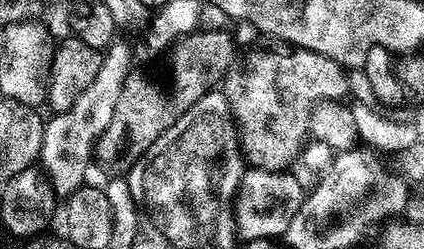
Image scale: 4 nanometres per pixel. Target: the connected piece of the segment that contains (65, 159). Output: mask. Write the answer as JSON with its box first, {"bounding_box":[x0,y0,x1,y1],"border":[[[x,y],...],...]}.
{"bounding_box":[39,41,134,197],"border":[[[120,41],[110,43],[102,54],[95,81],[91,81],[91,85],[87,85],[87,89],[83,89],[83,93],[75,97],[75,105],[71,105],[71,109],[56,112],[52,116],[54,119],[50,118],[46,122],[39,161],[53,186],[54,196],[64,197],[86,186],[85,174],[89,171],[89,163],[91,167],[96,141],[111,121],[111,113],[115,111],[119,93],[123,91],[123,85],[134,66],[132,63],[133,55],[129,52],[127,44]]]}

